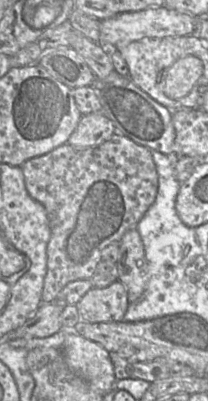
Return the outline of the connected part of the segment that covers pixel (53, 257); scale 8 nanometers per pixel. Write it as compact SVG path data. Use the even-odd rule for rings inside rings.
M113 134L95 147L80 148L65 143L42 156L26 160L20 167L28 194L46 210L51 231L46 250L43 303L54 302L68 283L91 279L101 261L102 250L111 243L119 243L127 231L137 229L138 222L154 202L158 189L158 174L151 150L120 134Z

